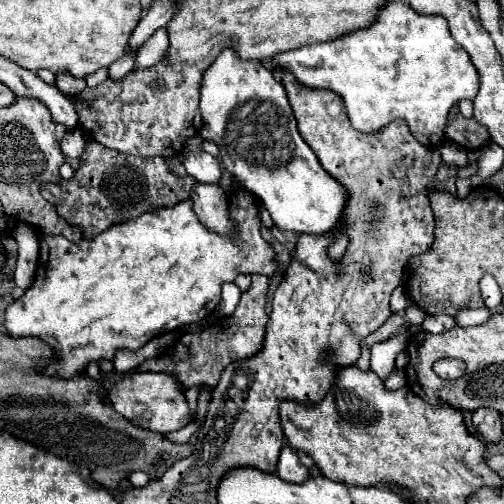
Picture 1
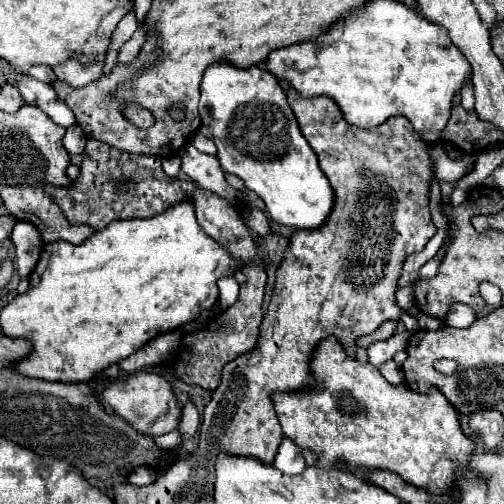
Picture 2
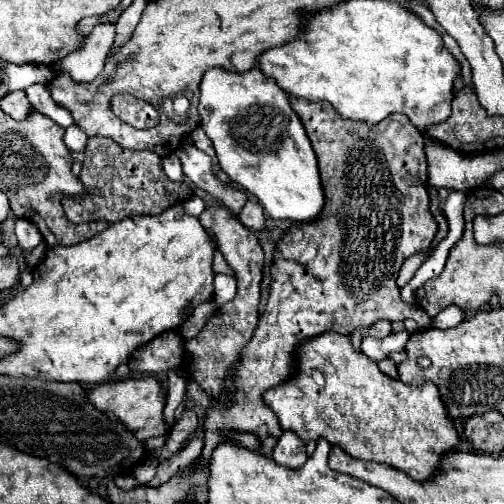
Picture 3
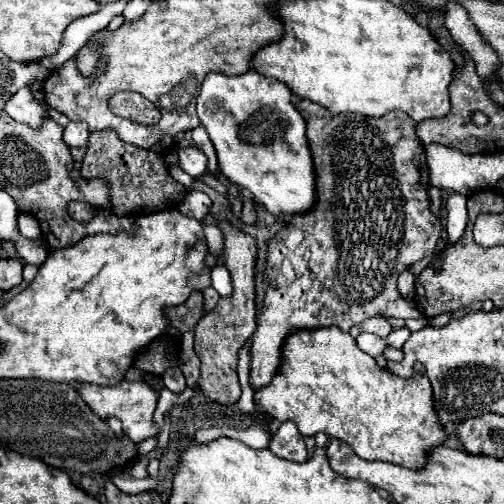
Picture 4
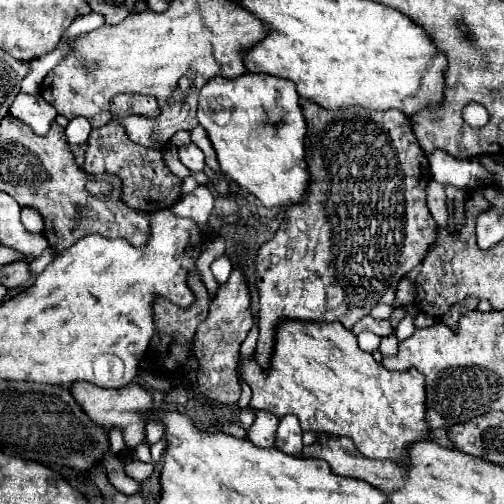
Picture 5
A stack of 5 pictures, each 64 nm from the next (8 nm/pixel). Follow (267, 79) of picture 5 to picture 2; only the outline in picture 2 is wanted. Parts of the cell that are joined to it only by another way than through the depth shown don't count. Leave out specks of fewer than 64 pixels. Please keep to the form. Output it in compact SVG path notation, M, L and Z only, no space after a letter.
M218 60L204 72L204 78L200 84L198 110L202 118L200 132L206 138L214 140L218 148L218 160L224 172L230 172L242 178L246 188L256 192L264 200L268 208L268 216L274 222L294 230L316 230L326 224L336 200L334 190L318 166L318 158L314 150L302 136L298 122L294 118L294 112L290 110L286 102L284 88L280 86L280 80L276 76L272 76L266 68L258 64L250 68L236 68L228 60Z

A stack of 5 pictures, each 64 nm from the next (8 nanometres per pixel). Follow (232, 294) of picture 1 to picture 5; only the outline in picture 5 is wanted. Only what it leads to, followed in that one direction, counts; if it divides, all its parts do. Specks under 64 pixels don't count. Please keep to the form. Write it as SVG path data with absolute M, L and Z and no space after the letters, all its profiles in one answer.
M222 256L212 264L212 274L218 284L224 284L228 280L230 272L232 272L232 260L228 256Z

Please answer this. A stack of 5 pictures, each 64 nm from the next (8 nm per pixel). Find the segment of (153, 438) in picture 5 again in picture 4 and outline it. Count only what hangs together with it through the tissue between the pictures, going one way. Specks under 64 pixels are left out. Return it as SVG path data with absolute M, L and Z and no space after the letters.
M164 387L159 394L158 406L156 408L156 424L162 428L164 413L171 410L175 405L184 404L194 394L190 387L186 387L182 394L174 394Z

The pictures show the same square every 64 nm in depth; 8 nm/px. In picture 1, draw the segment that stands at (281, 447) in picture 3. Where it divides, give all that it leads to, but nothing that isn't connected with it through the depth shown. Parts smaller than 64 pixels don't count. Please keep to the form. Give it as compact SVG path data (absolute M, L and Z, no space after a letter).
M284 446L282 454L280 454L280 462L278 462L278 470L276 470L278 478L288 480L292 484L302 484L308 480L310 472L308 468L300 462L298 454L294 450L290 450L288 446Z

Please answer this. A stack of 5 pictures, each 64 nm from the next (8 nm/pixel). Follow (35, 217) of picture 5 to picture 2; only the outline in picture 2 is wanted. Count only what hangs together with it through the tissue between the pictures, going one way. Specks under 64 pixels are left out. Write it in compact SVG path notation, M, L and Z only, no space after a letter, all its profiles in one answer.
M16 222L14 230L12 230L12 242L16 244L16 270L18 270L18 276L20 280L28 278L40 258L40 252L42 252L42 238L40 238L40 232L36 230L34 224L28 224L28 222Z

